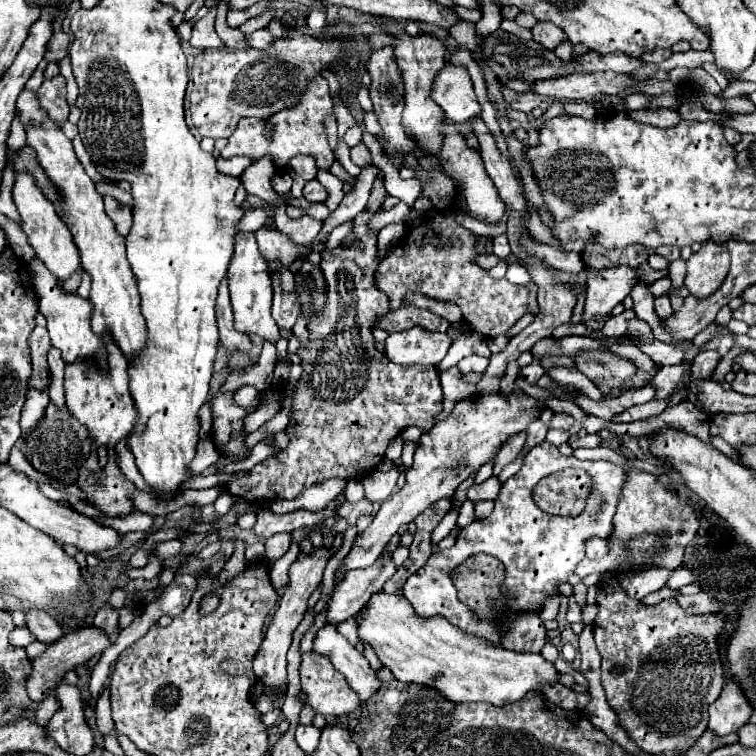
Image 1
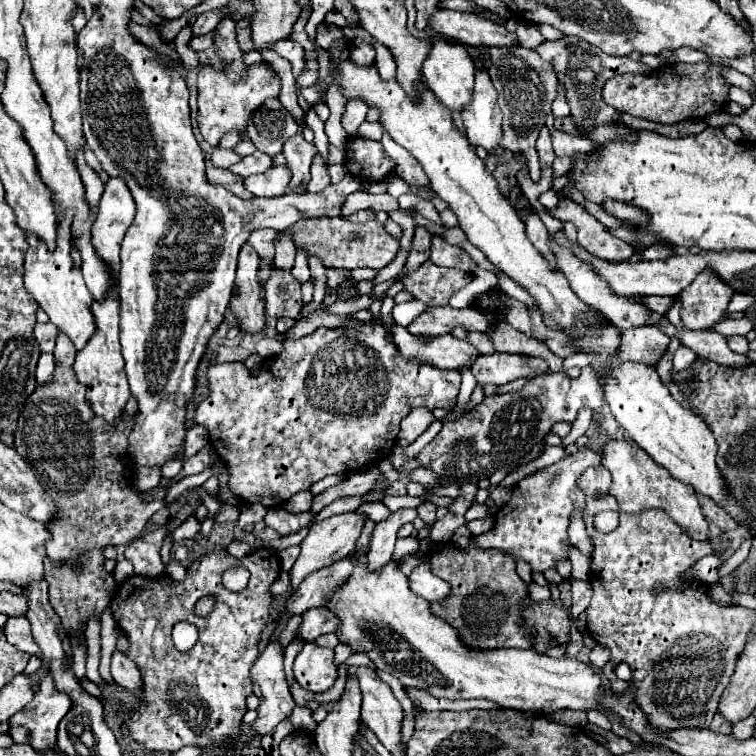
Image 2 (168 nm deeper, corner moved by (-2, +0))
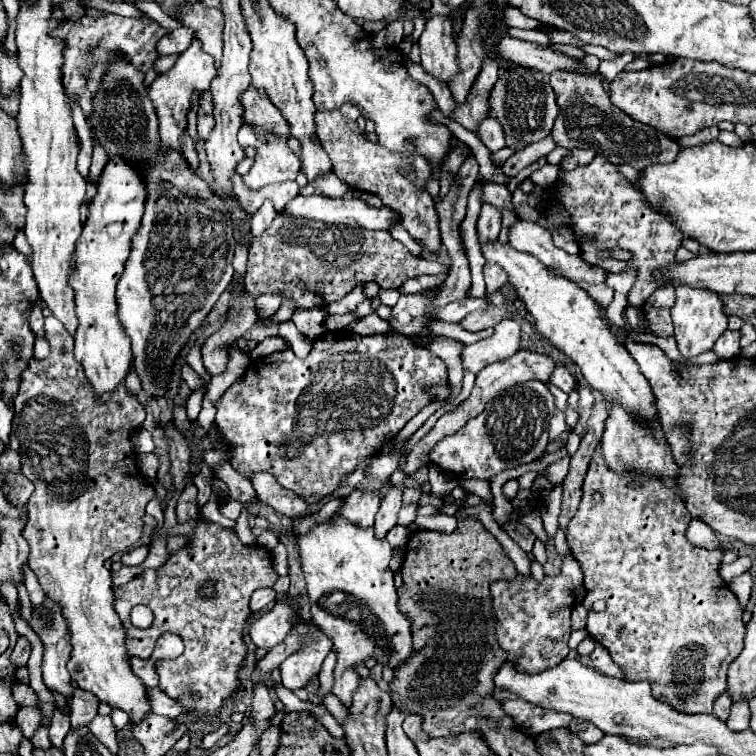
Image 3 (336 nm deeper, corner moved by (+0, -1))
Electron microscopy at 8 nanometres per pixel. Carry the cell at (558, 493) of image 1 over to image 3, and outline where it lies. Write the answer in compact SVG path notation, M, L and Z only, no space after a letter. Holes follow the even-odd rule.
M601 448L595 450L591 462L589 462L589 470L587 470L587 476L585 476L585 482L583 482L583 500L579 504L579 510L575 512L575 516L571 518L571 522L567 524L567 530L565 530L565 536L567 536L567 544L569 544L569 550L573 554L573 558L581 564L581 570L583 570L583 584L585 584L585 598L583 598L583 606L589 610L589 618L587 618L587 630L591 634L591 638L595 642L599 642L601 646L605 646L613 658L613 662L617 666L621 666L621 670L625 672L625 680L631 680L631 682L637 682L637 680L649 680L651 682L651 688L655 692L655 696L667 704L671 704L673 708L677 710L683 710L687 714L711 714L711 708L713 708L713 700L717 696L721 696L727 688L727 668L729 664L739 656L739 652L743 650L743 638L745 638L745 624L741 620L743 616L743 610L739 608L739 602L735 600L733 592L727 588L727 584L723 582L723 578L719 576L719 566L721 566L721 552L711 552L711 550L705 550L705 548L699 548L699 546L693 546L687 538L685 538L685 532L687 532L687 526L691 522L691 514L687 512L687 508L681 504L681 498L675 494L673 488L665 486L659 478L651 476L651 474L619 474L619 472L613 472L605 460L603 460L603 452ZM595 492L601 492L601 502L595 504L593 502L593 494ZM597 600L605 600L607 604L607 610L603 612L595 612L591 610L591 604L595 604Z

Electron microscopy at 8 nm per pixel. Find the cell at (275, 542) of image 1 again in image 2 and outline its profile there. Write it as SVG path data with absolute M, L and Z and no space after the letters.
M281 507L269 509L265 515L265 523L269 527L273 527L279 535L291 535L295 531L299 531L301 527L309 525L309 521L313 519L313 513L289 513Z

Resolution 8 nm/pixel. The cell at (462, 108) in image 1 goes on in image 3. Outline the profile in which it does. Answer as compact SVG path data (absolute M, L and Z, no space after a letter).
M429 16L417 44L421 48L421 66L431 76L449 82L457 72L457 48L451 18Z

